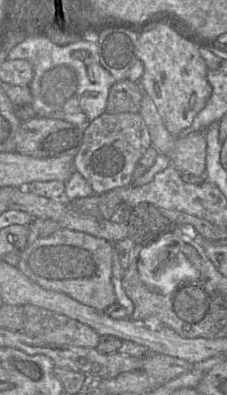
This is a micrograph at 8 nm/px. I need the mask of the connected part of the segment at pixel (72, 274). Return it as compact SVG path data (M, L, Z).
M61 228L36 240L20 253L18 269L47 290L63 292L78 302L105 311L116 302L112 283L113 244L103 238Z

